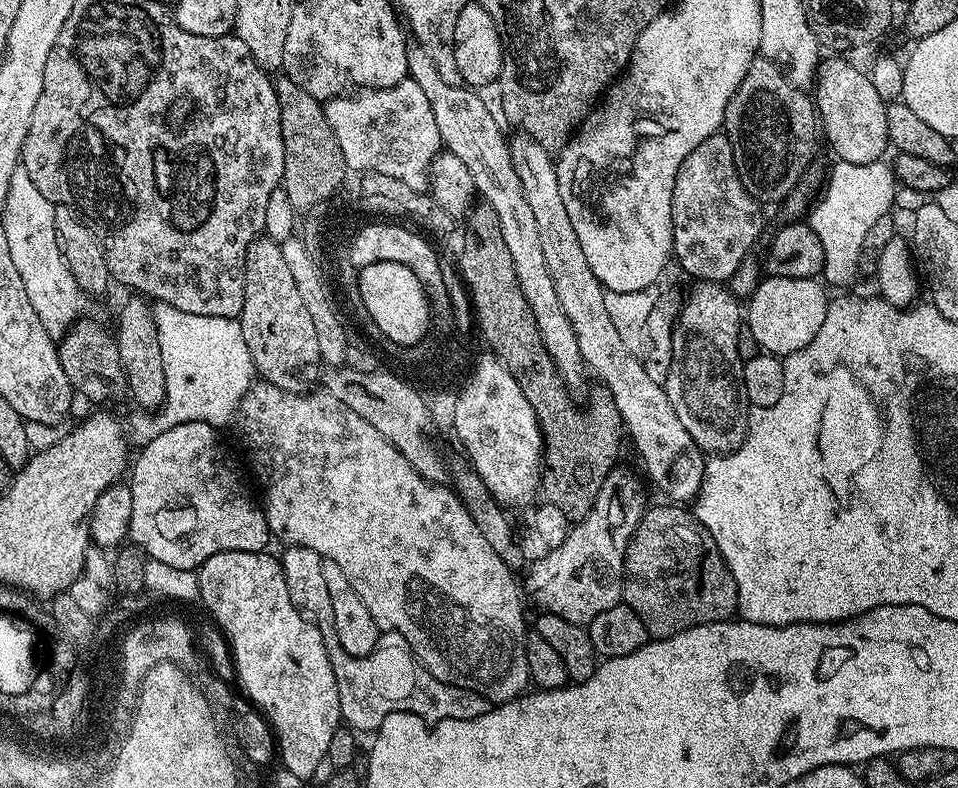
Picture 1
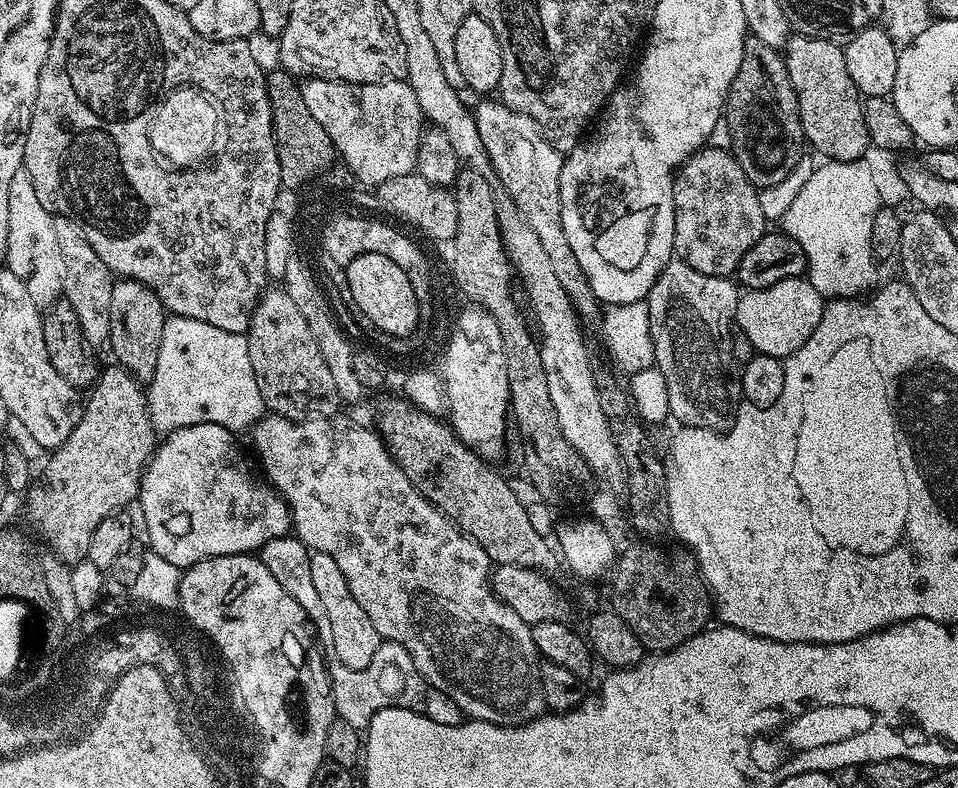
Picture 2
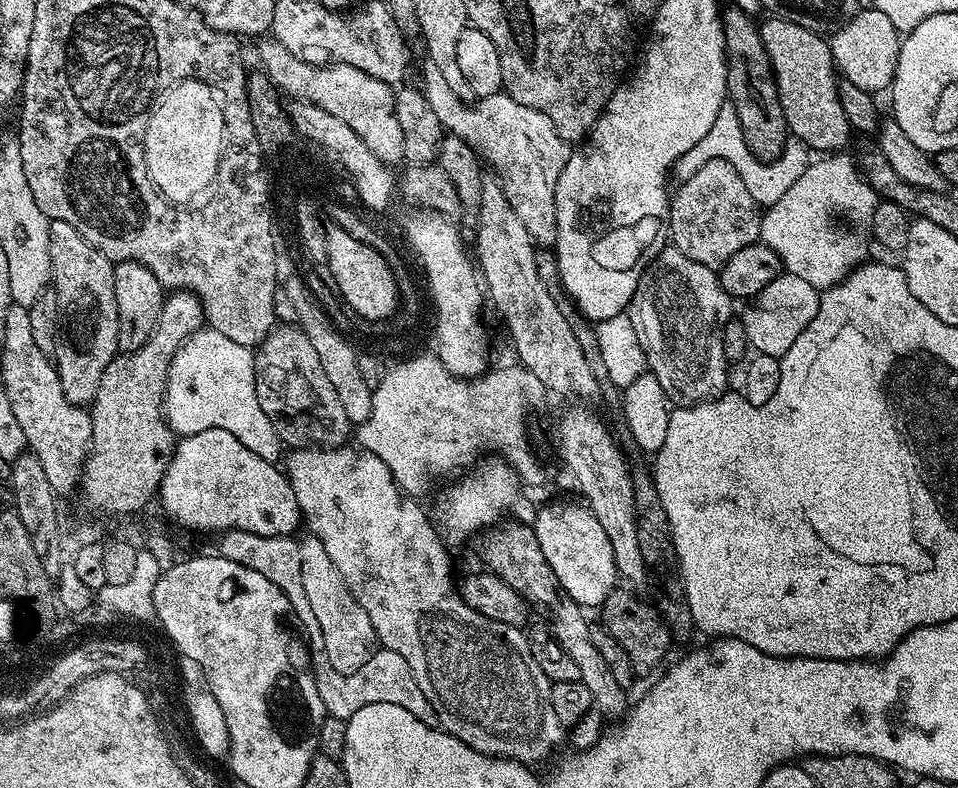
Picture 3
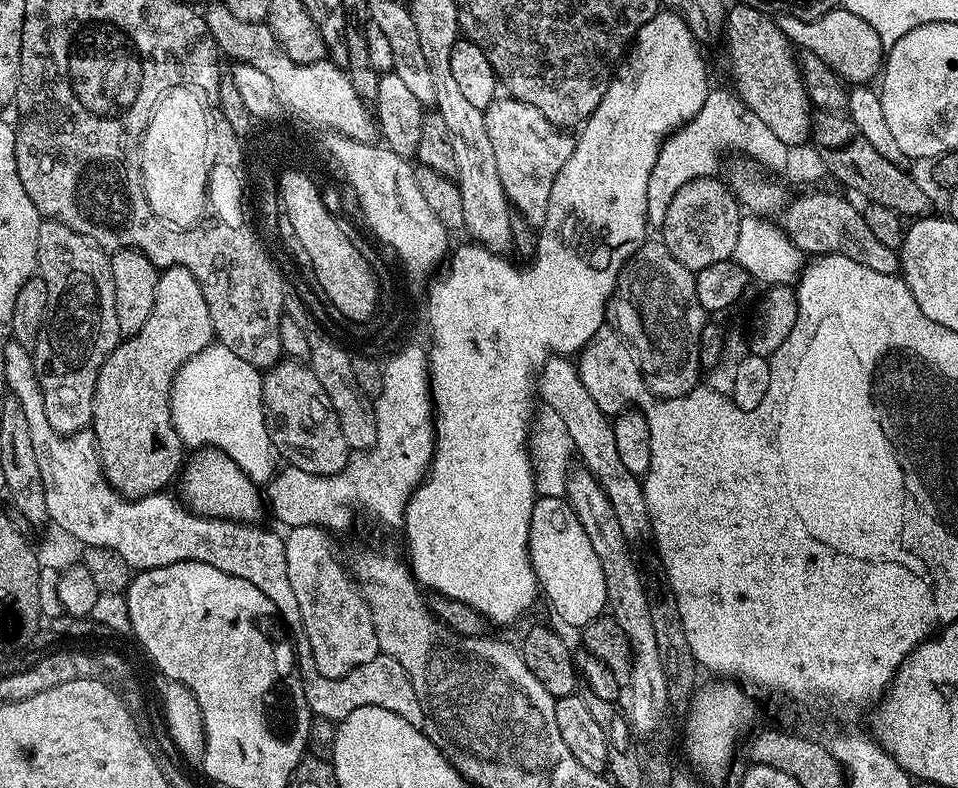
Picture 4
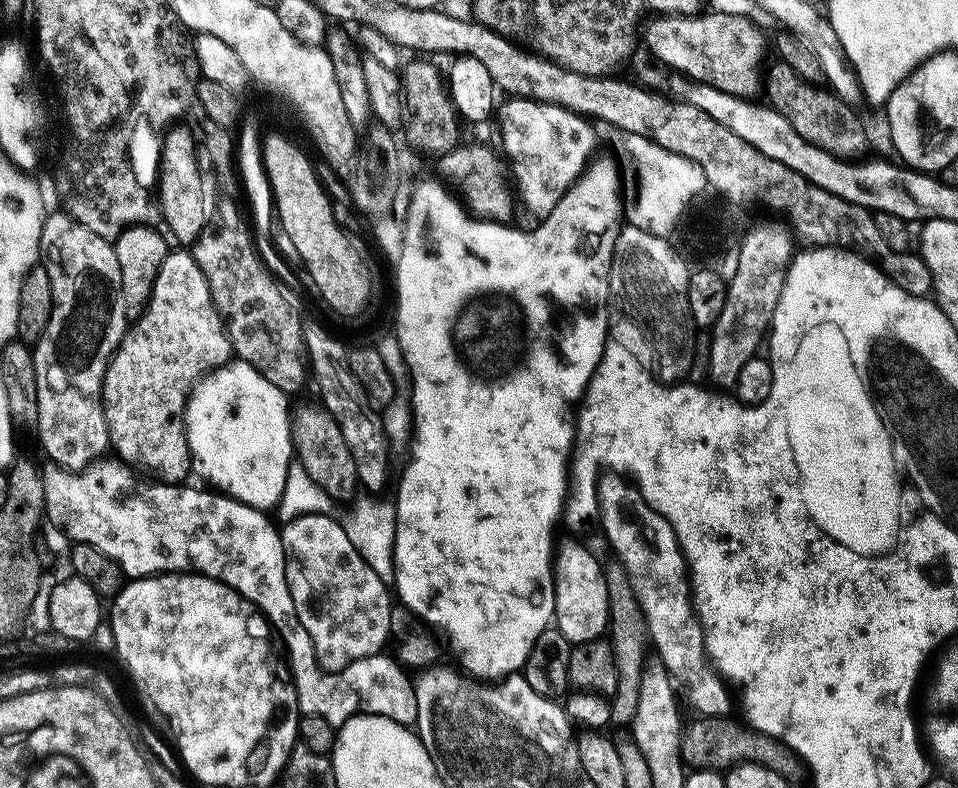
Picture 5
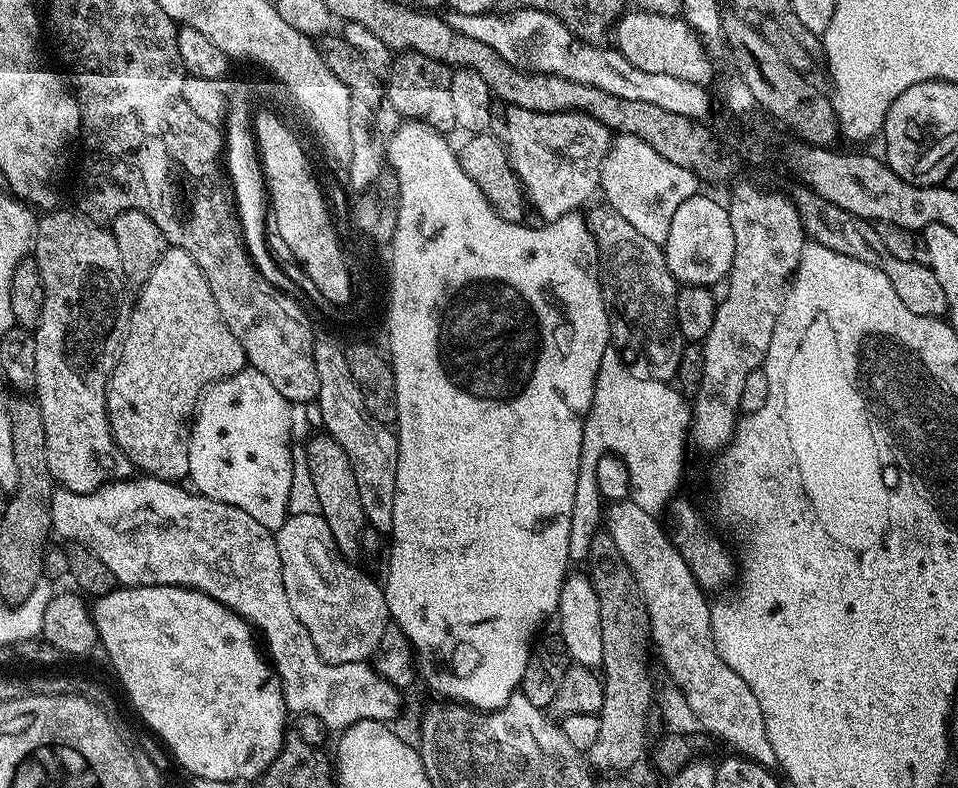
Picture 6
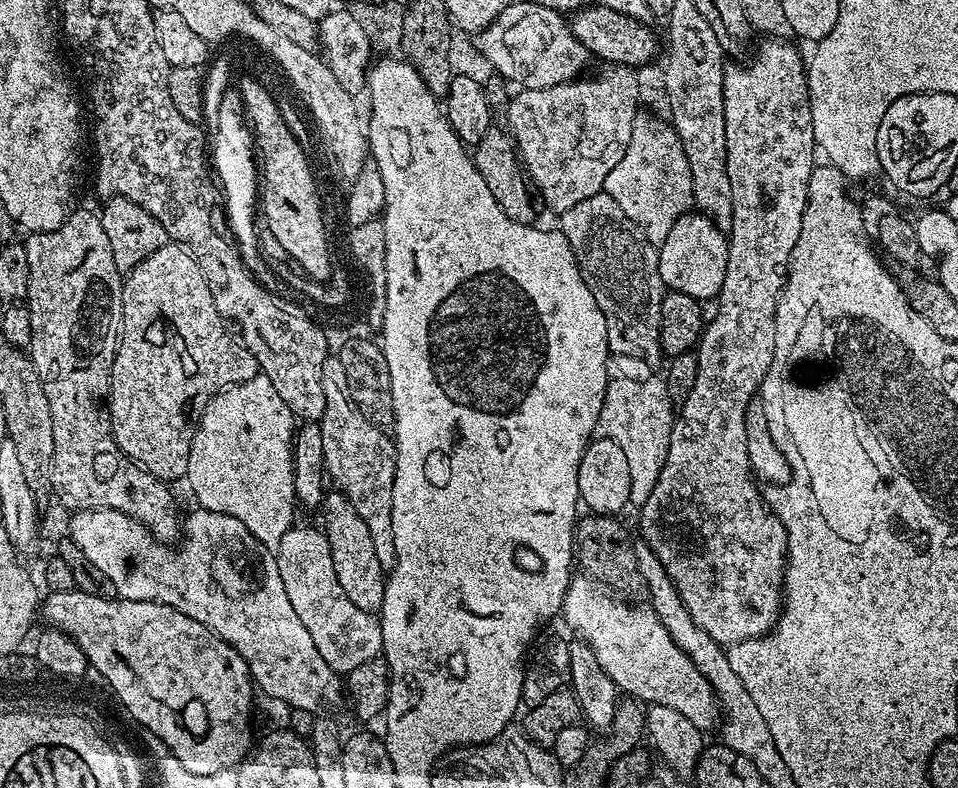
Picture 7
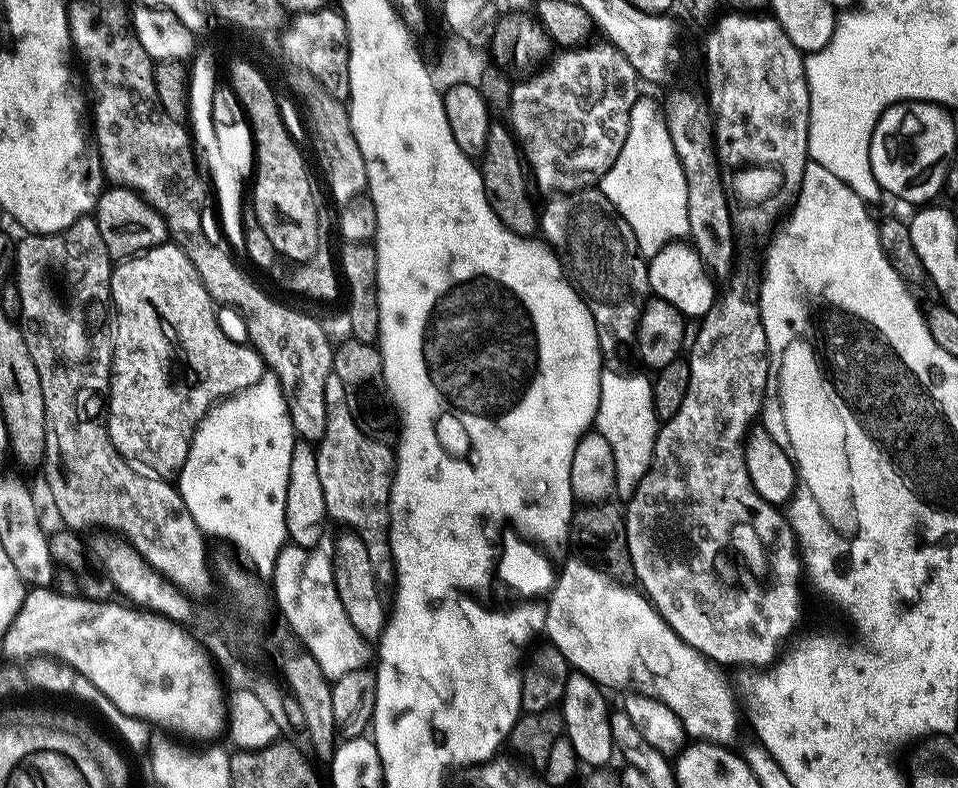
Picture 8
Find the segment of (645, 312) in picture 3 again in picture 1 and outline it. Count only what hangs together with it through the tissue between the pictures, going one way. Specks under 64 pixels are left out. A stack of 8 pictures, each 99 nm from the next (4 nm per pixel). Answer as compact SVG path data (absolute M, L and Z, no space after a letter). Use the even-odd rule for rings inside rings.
M701 280L691 286L673 325L673 356L664 392L701 452L733 452L746 438L750 411L744 398L744 361L738 354L742 304L723 283Z

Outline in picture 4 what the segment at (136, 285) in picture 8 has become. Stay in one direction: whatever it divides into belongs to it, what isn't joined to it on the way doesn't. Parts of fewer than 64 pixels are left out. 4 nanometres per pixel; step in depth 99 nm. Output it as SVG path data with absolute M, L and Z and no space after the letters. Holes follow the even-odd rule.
M165 268L160 273L160 281L158 282L158 294L154 294L154 310L150 314L150 318L146 318L146 326L142 326L142 330L138 330L138 334L121 339L110 355L106 358L106 362L102 366L102 370L98 374L98 382L96 383L96 393L94 394L94 414L90 425L91 431L94 433L94 439L97 448L100 449L100 464L104 468L104 476L108 479L108 483L120 493L121 496L127 496L130 500L137 500L139 496L154 496L165 491L164 488L168 483L175 481L181 475L182 465L186 460L186 449L184 443L180 441L178 430L172 421L172 387L174 380L181 367L190 358L194 358L203 348L213 343L214 333L212 331L212 315L208 309L208 303L204 297L204 289L200 283L194 278L194 274L190 274L190 270L185 268Z

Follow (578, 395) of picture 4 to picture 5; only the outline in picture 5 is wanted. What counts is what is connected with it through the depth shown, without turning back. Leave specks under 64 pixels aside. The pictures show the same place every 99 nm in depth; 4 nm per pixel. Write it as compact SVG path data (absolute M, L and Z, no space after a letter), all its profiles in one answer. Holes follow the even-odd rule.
M612 470L605 473L596 485L600 524L613 554L617 556L615 559L628 576L633 596L644 616L647 637L651 645L653 642L656 646L655 655L665 664L673 681L681 681L686 686L688 698L699 715L725 715L730 706L730 690L714 671L705 653L704 632L692 606L684 555L680 552L674 530L623 475Z

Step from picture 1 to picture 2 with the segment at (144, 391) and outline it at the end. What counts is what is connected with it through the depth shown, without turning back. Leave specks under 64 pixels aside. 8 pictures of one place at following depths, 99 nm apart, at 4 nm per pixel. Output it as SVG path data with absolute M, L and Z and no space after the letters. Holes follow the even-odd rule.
M117 279L110 290L110 334L107 338L107 347L112 347L116 355L115 363L129 372L135 380L150 382L156 377L158 366L158 350L162 346L162 330L166 319L164 303L146 286L137 280Z

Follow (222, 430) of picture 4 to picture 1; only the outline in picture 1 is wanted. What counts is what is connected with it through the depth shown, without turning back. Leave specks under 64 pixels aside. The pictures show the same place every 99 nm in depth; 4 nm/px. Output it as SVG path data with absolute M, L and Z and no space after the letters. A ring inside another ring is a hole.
M159 302L153 303L151 309L158 330L158 346L162 346L162 362L168 370L167 407L180 408L179 419L186 422L206 422L213 426L221 426L227 420L229 423L257 375L250 358L250 346L246 346L246 338L242 338L239 319L231 316L186 314L174 306Z

